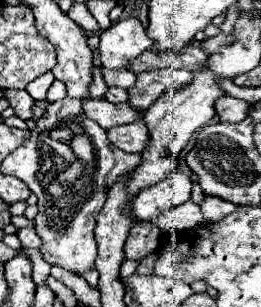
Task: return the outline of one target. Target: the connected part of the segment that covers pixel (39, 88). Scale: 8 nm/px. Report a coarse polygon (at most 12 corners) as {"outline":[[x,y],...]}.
{"outline":[[49,71],[25,89],[35,101],[44,100],[55,77]]}

